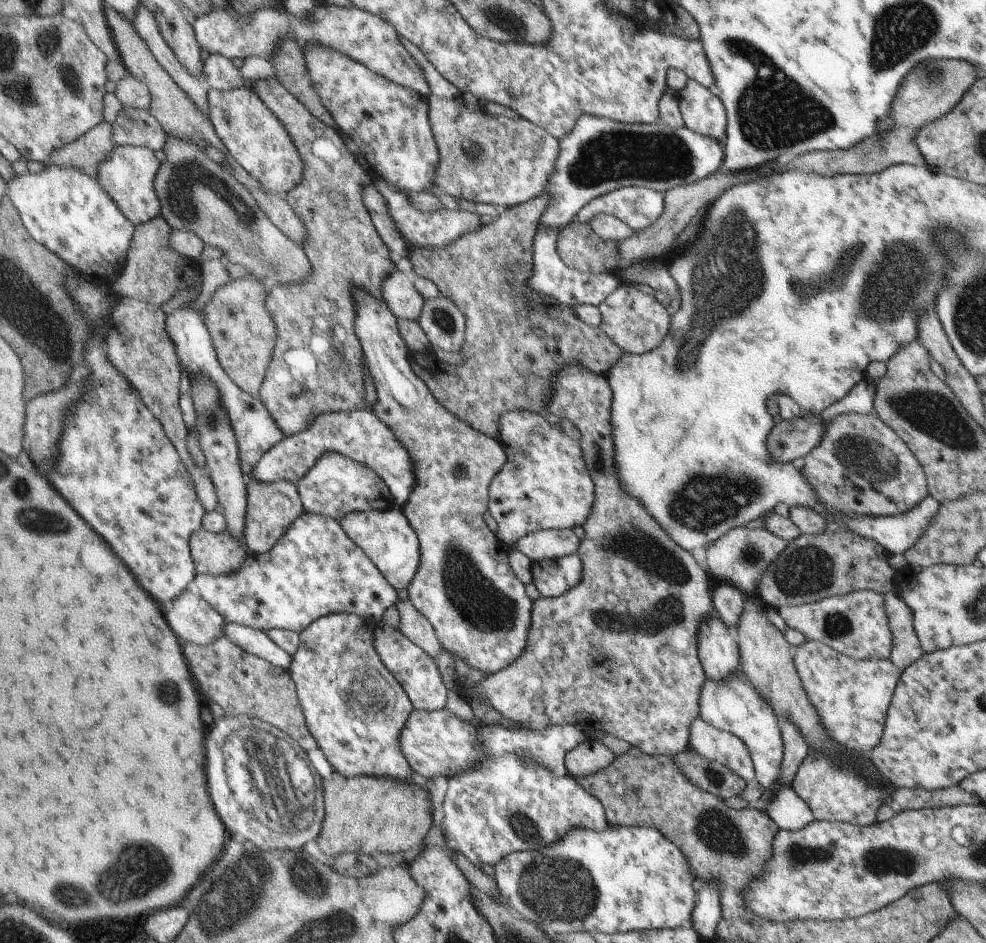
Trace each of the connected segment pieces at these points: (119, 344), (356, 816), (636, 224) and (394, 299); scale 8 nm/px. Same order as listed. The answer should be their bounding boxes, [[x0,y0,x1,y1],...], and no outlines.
[[107,298,221,512],[318,771,433,860],[566,187,665,231],[382,270,423,320]]

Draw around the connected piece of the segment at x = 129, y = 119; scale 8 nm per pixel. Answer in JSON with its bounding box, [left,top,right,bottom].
[114,108,168,152]

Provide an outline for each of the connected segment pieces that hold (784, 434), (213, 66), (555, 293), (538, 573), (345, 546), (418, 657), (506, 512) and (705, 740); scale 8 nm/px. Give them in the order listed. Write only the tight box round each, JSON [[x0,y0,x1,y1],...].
[[769,411,830,462],[204,54,253,92],[530,223,621,307],[531,553,582,598],[257,511,399,634],[375,624,447,711],[489,412,595,548],[688,717,756,784]]

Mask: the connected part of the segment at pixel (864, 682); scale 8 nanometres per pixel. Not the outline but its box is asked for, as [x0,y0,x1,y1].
[794,640,902,753]

